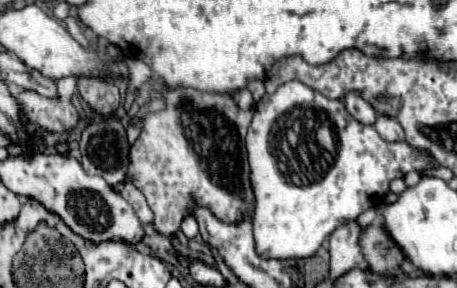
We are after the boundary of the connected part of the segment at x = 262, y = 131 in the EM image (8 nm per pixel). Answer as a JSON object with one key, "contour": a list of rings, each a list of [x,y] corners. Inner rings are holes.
{"contour":[[[292,80],[282,84],[274,94],[266,94],[260,106],[252,108],[254,118],[248,128],[246,148],[250,160],[250,178],[254,180],[254,240],[256,252],[262,258],[308,258],[314,256],[322,242],[338,228],[354,222],[364,210],[378,206],[390,182],[404,178],[408,172],[438,168],[440,164],[420,148],[408,142],[386,142],[372,126],[354,120],[340,100],[330,100],[324,94],[308,88],[306,84]]]}

